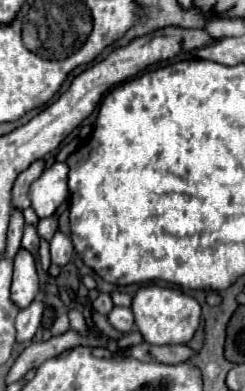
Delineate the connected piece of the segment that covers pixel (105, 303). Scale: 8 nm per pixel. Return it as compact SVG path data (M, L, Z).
M99 293L99 295L95 297L95 301L93 301L93 307L95 307L95 311L107 315L107 313L113 309L113 301L111 301L109 293Z

